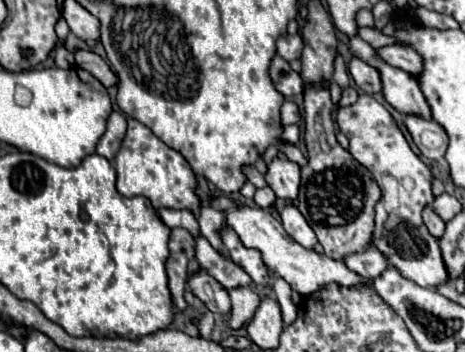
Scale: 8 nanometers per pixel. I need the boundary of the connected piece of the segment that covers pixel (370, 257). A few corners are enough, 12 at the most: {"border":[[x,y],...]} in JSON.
{"border":[[374,247],[346,255],[342,263],[364,279],[378,277],[388,263]]}

